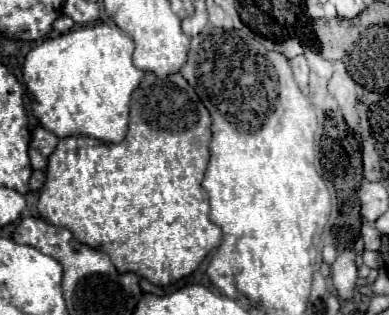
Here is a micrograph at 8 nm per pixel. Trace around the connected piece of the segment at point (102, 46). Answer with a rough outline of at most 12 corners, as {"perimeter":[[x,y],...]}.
{"perimeter":[[114,24],[32,48],[24,82],[58,138],[122,142],[144,78]]}

